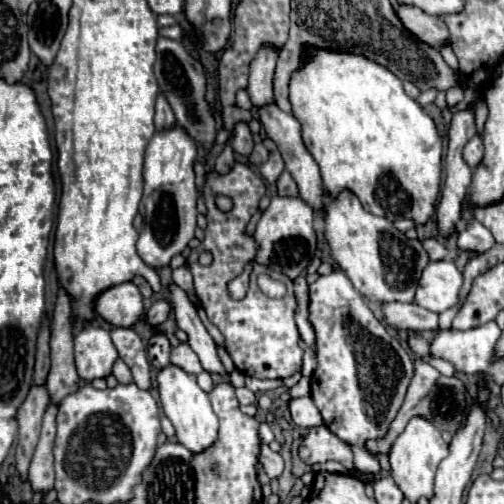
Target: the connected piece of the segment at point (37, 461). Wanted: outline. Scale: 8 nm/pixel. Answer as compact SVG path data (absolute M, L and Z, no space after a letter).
M49 403L45 417L43 417L39 443L35 447L35 453L29 465L29 481L31 481L33 491L49 491L55 483L55 471L53 471L55 417L57 417L57 405Z

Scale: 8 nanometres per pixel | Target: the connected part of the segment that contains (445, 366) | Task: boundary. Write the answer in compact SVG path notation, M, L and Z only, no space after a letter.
M424 356L422 357L422 360L428 362L430 365L436 368L444 376L450 377L455 375L456 373L453 365L449 363L448 361L445 361L444 359L433 358L431 356Z

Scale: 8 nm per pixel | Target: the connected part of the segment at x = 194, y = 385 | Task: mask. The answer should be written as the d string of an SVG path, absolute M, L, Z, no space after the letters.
M167 365L163 369L159 369L157 373L157 385L159 385L159 399L161 399L161 407L165 411L165 415L169 417L169 421L175 427L175 435L177 441L185 447L189 447L189 451L197 453L203 451L205 447L209 447L209 443L213 443L213 439L217 437L217 417L211 409L209 397L207 393L199 387L195 375L185 373L183 369L175 367L175 365Z

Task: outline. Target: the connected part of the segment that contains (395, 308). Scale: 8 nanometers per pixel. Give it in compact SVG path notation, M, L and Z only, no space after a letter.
M385 303L383 305L387 323L403 331L435 331L439 327L439 313L427 311L419 305L405 303Z

